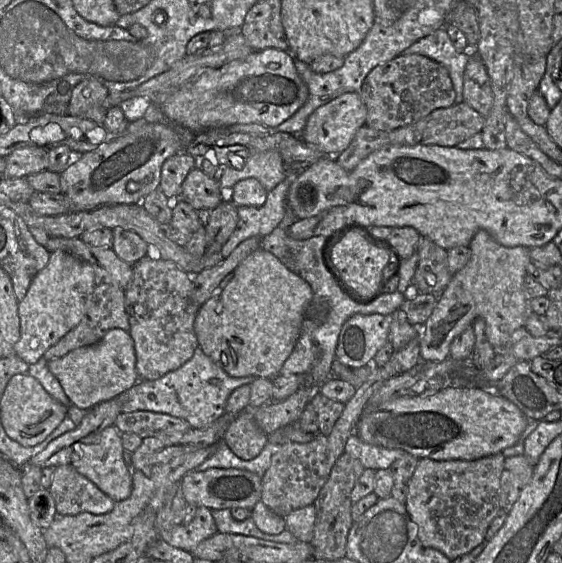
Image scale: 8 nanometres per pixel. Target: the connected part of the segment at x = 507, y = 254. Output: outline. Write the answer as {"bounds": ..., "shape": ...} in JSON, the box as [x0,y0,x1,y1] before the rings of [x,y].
{"bounds":[420,230,530,362],"shape":[[[479,230],[472,238],[468,263],[453,274],[449,284],[438,296],[438,302],[432,314],[421,327],[420,358],[423,361],[442,362],[449,357],[449,349],[455,337],[464,332],[478,317],[485,320],[485,334],[496,350],[502,348],[518,329],[524,327],[529,309],[529,301],[523,293],[523,282],[527,275],[530,248],[525,246],[505,247],[496,242],[485,230]]]}

